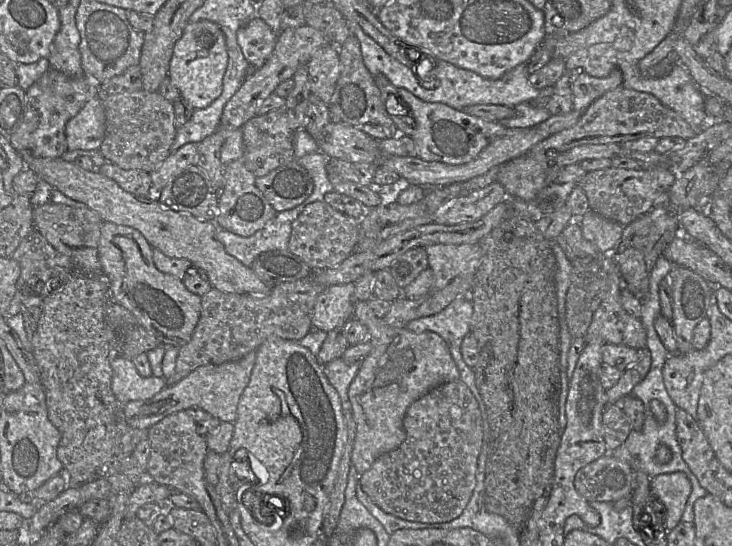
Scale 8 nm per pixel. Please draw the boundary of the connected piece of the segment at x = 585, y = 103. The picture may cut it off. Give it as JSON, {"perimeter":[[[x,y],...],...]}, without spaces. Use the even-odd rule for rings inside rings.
{"perimeter":[[[613,69],[606,77],[593,77],[585,72],[565,73],[555,84],[556,94],[571,94],[573,110],[584,112],[597,98],[610,90],[621,87],[623,76]]]}

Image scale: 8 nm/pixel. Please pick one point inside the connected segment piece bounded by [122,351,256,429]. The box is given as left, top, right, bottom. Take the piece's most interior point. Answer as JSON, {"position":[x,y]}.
{"position":[216,389]}

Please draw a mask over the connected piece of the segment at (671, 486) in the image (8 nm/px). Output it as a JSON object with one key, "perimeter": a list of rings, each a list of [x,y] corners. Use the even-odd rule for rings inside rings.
{"perimeter":[[[683,472],[659,474],[651,478],[651,496],[666,507],[661,513],[666,530],[672,530],[681,522],[691,491],[691,482]]]}

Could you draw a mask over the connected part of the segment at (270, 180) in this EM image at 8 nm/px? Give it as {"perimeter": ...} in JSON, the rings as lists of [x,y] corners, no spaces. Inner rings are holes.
{"perimeter":[[[296,160],[265,176],[257,177],[255,184],[277,212],[302,204],[314,188],[309,172]]]}

